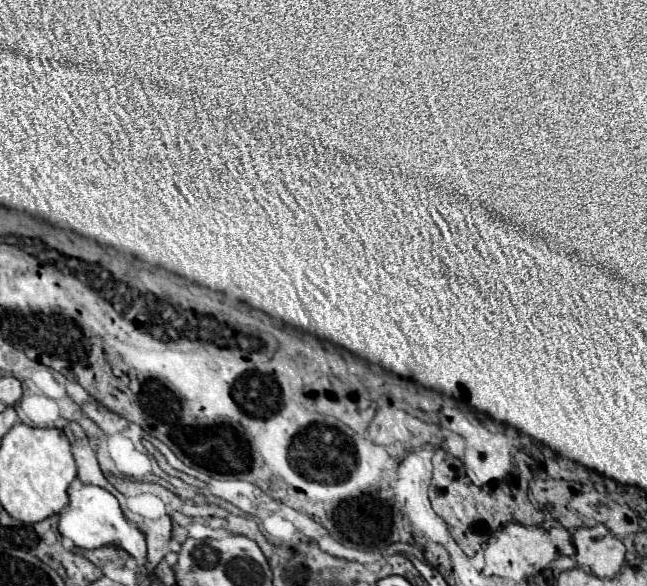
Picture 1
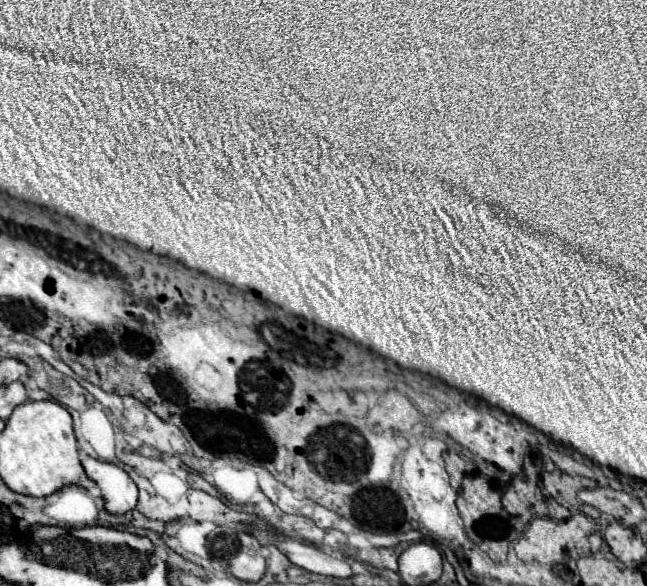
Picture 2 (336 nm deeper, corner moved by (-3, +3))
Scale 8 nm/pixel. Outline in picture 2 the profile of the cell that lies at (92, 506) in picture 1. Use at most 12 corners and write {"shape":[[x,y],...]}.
{"shape":[[79,458],[103,490],[107,512],[137,506],[137,486],[121,466]]}

